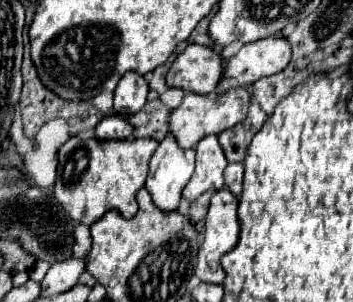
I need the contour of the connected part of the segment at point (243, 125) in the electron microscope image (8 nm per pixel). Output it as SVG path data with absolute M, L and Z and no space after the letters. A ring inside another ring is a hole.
M253 103L249 107L245 121L237 123L235 127L231 127L219 135L219 143L221 143L229 163L239 163L245 159L247 143L251 143L255 131L259 131L259 127L263 127L265 119L267 119L267 113Z

